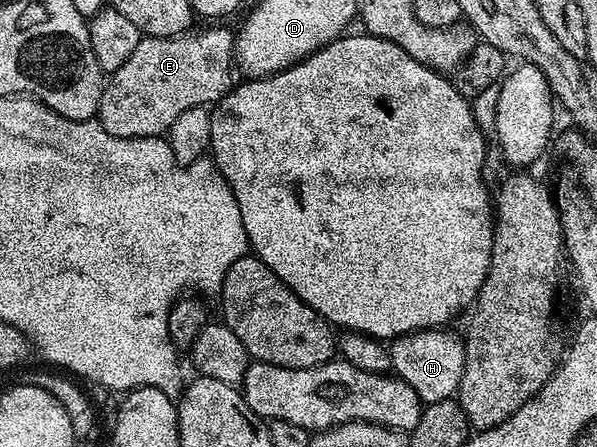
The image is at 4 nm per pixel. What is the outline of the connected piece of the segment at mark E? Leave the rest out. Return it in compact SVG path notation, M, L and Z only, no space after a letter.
M231 27L201 28L198 32L197 30L198 28L192 34L178 36L141 38L131 58L110 75L102 89L97 118L109 134L121 140L164 137L175 122L175 118L183 114L183 110L212 106L235 87L234 29Z

